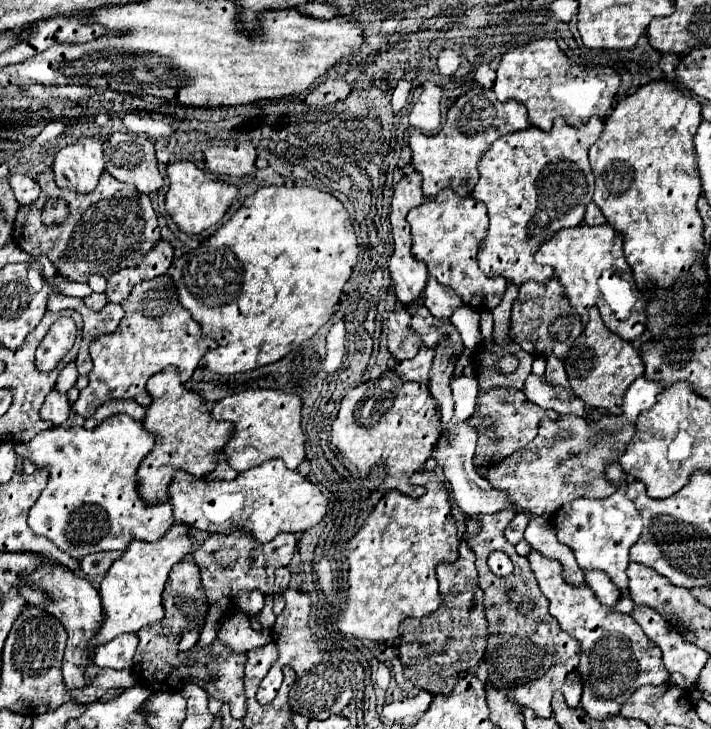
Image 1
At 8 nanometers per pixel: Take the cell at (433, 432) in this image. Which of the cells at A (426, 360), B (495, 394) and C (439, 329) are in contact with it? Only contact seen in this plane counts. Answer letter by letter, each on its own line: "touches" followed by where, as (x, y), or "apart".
A: touches (408, 380)
B: apart
C: touches (436, 403)

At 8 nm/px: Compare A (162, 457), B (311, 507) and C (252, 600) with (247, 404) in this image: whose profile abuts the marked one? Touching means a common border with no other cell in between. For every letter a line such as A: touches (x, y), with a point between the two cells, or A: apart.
A: touches (223, 420)
B: touches (267, 461)
C: apart

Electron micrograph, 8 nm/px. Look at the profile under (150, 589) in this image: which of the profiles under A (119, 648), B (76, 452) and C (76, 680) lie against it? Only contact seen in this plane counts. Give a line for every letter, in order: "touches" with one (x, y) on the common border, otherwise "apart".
A: touches (112, 639)
B: touches (148, 541)
C: touches (102, 620)

